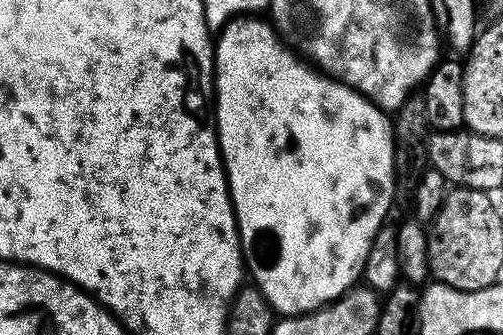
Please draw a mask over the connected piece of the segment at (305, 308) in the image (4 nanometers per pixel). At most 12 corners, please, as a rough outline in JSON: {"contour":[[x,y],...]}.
{"contour":[[266,19],[218,33],[246,271],[280,317],[360,283],[384,109]]}

